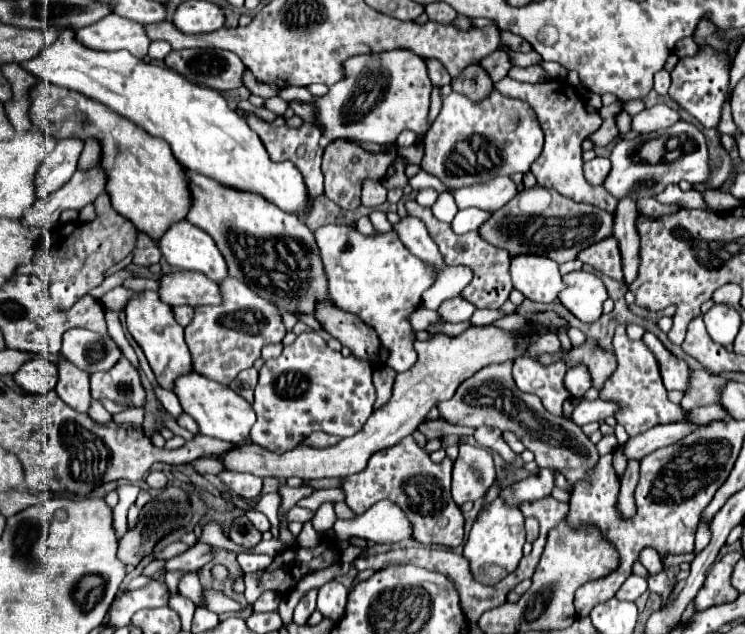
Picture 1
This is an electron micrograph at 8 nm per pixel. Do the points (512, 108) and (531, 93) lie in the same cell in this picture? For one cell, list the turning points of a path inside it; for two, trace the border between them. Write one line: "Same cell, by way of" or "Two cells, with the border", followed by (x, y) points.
Two cells, with the border (495, 88), (504, 97), (525, 101), (534, 110), (538, 118), (544, 134), (543, 151), (540, 157), (532, 163), (530, 171)

